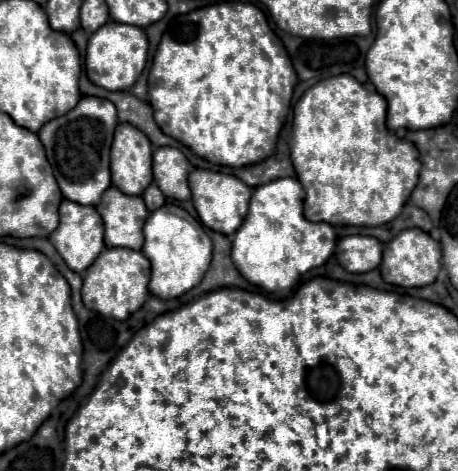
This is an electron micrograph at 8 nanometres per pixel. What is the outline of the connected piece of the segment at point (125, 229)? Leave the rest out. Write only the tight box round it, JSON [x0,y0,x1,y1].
[96,186,148,250]

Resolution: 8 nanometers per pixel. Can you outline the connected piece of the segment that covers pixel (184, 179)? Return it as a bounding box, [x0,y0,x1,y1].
[154,146,190,200]

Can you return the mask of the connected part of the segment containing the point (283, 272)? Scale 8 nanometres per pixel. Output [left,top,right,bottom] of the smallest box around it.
[230,178,336,296]

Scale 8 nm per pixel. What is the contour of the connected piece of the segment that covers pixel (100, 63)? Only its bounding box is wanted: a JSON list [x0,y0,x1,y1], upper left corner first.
[84,20,148,90]

